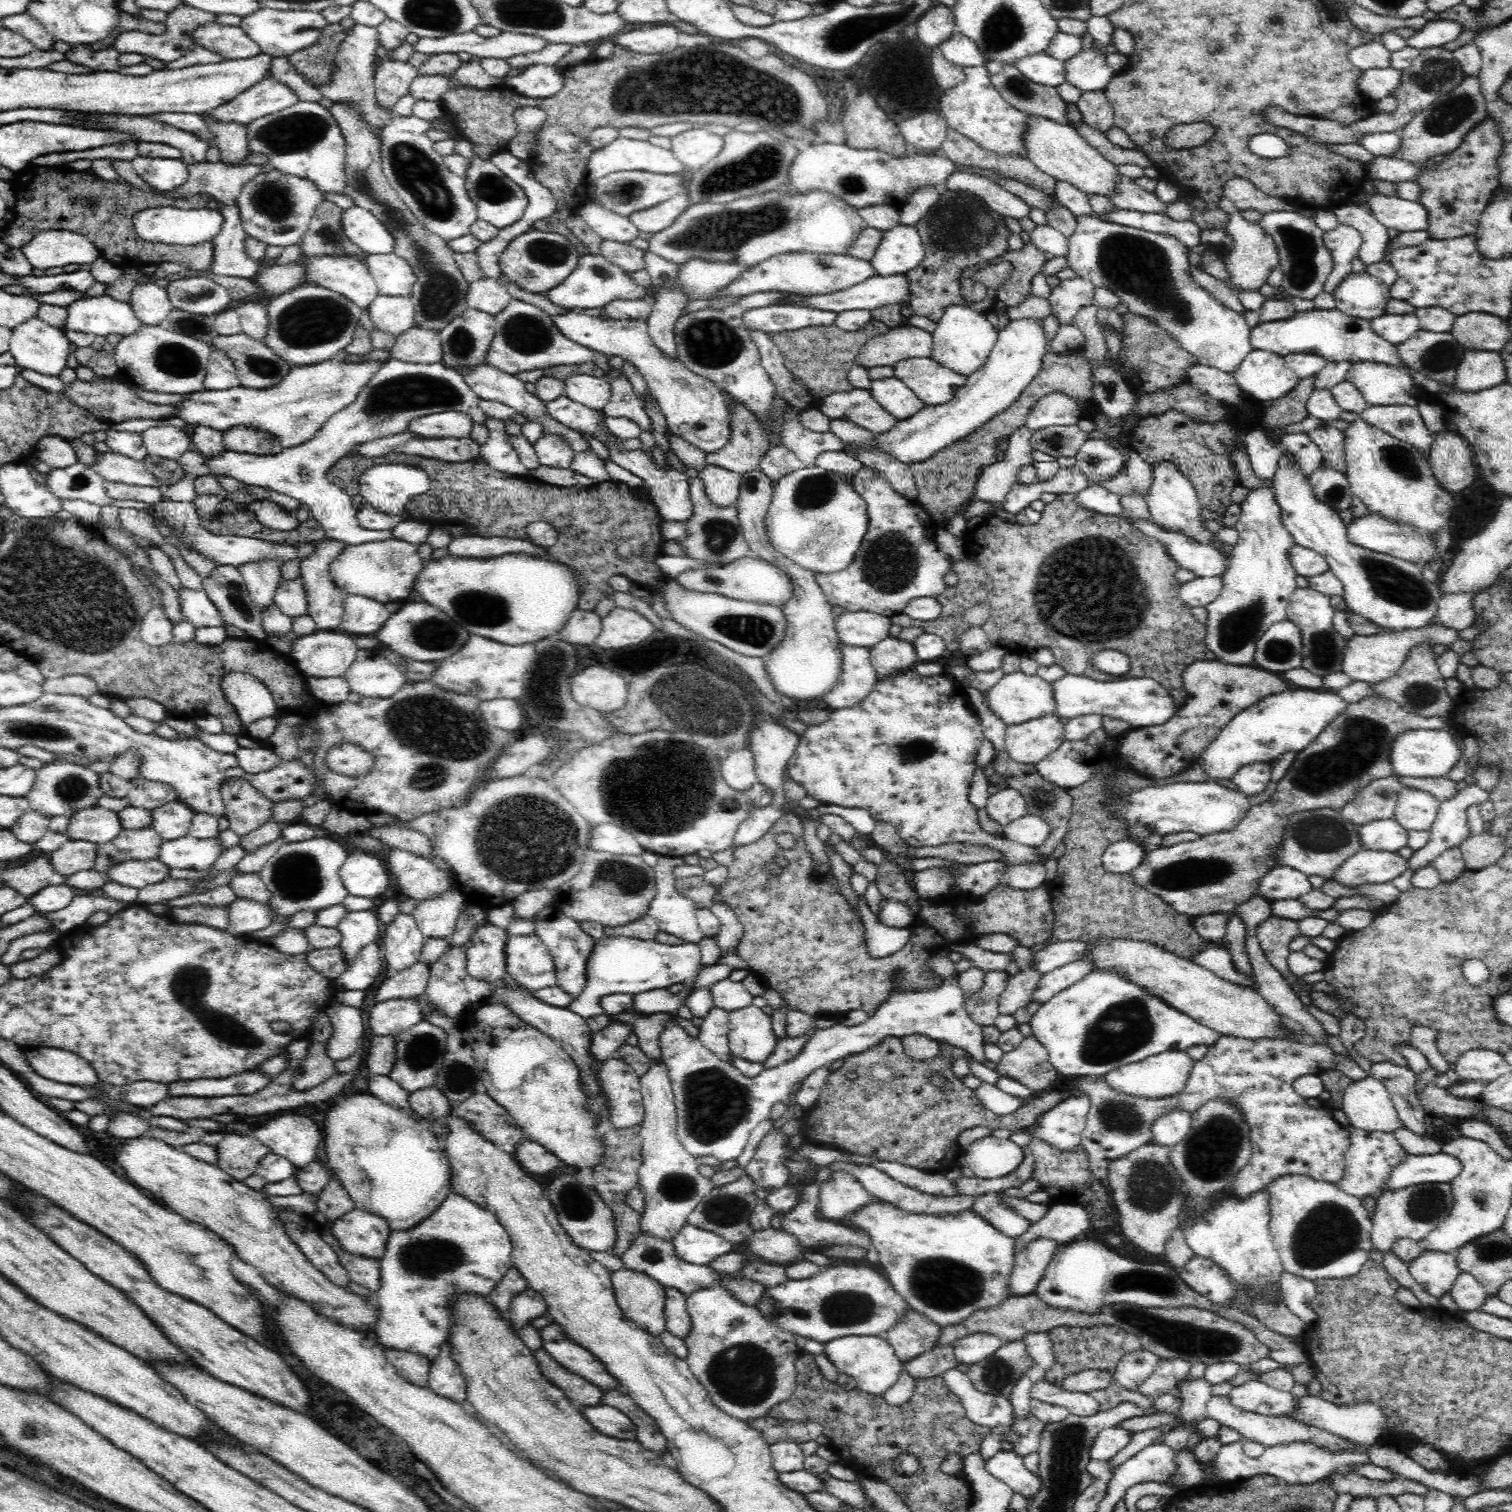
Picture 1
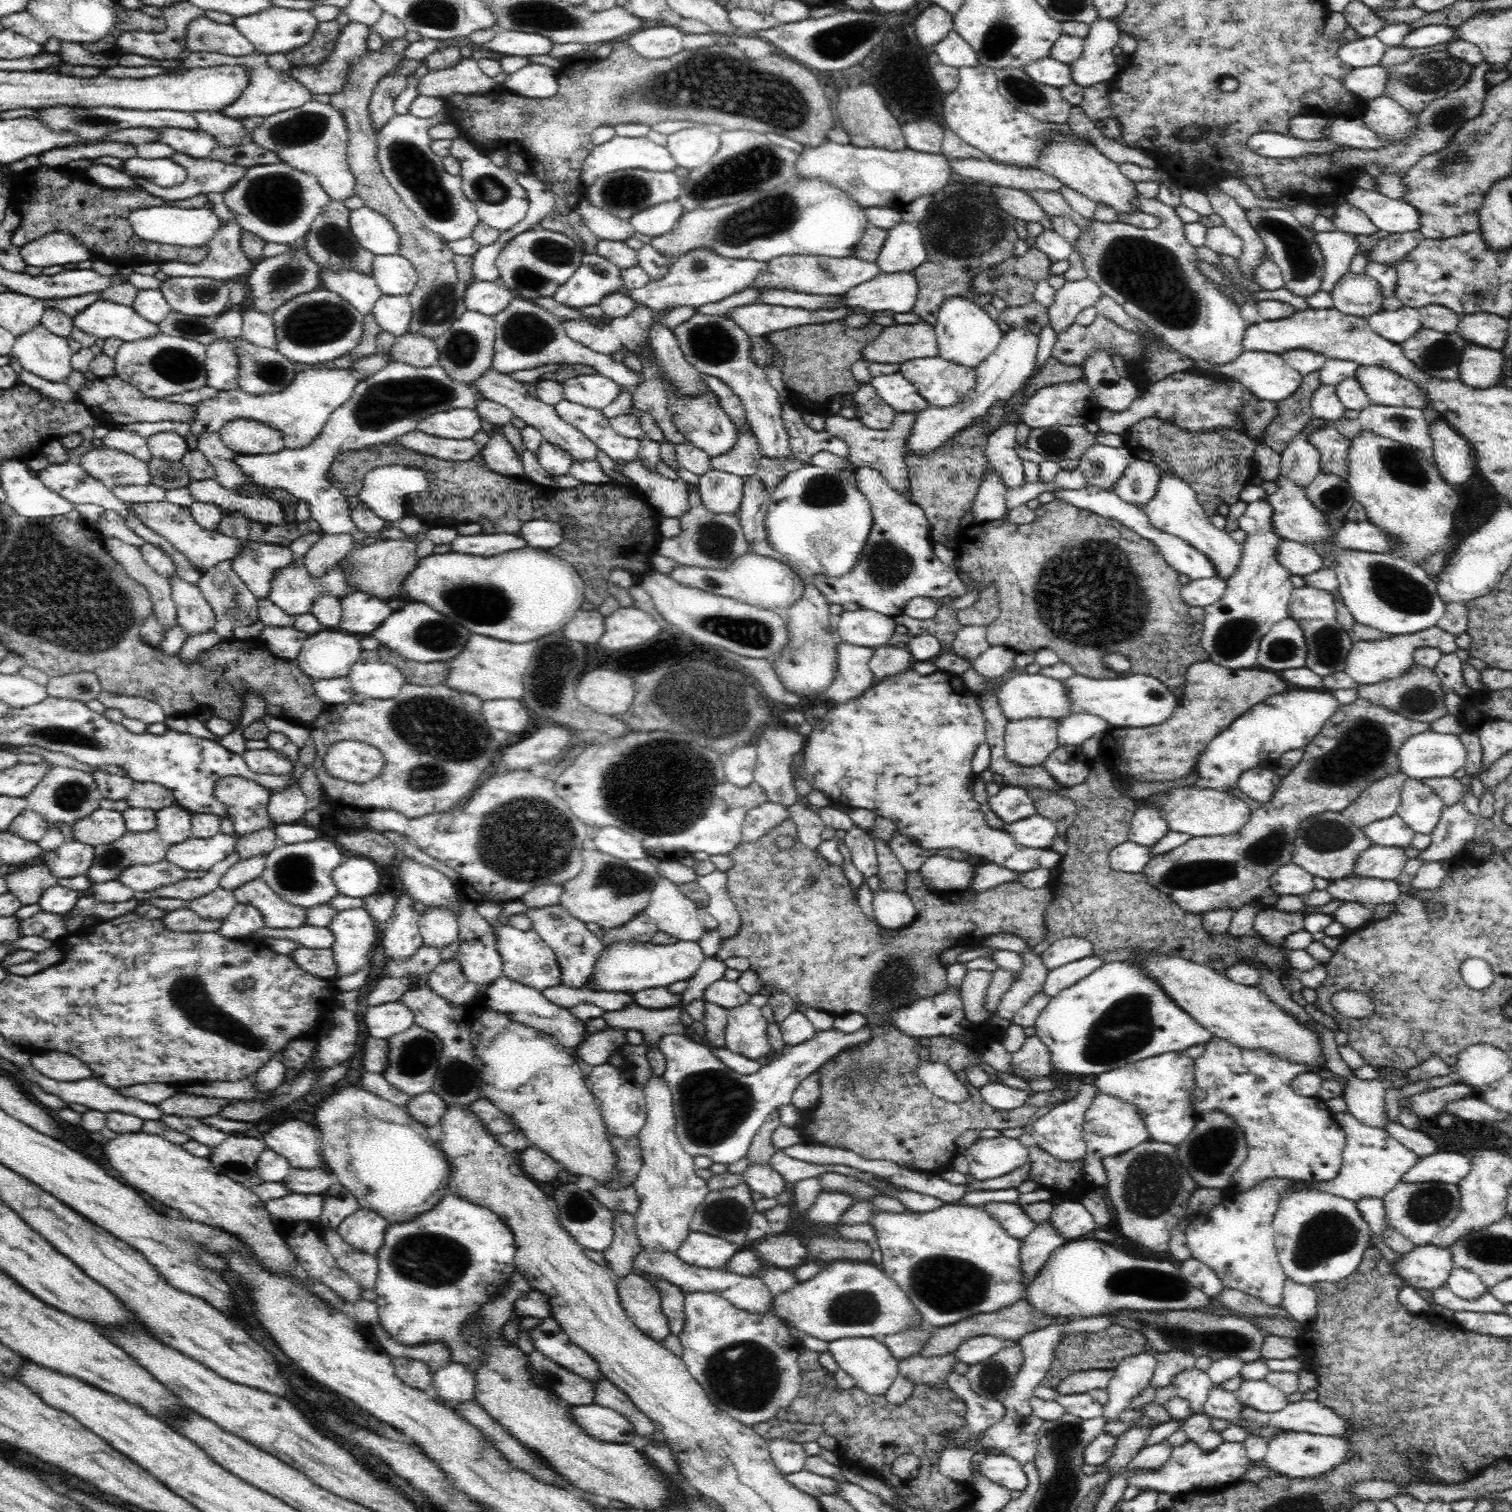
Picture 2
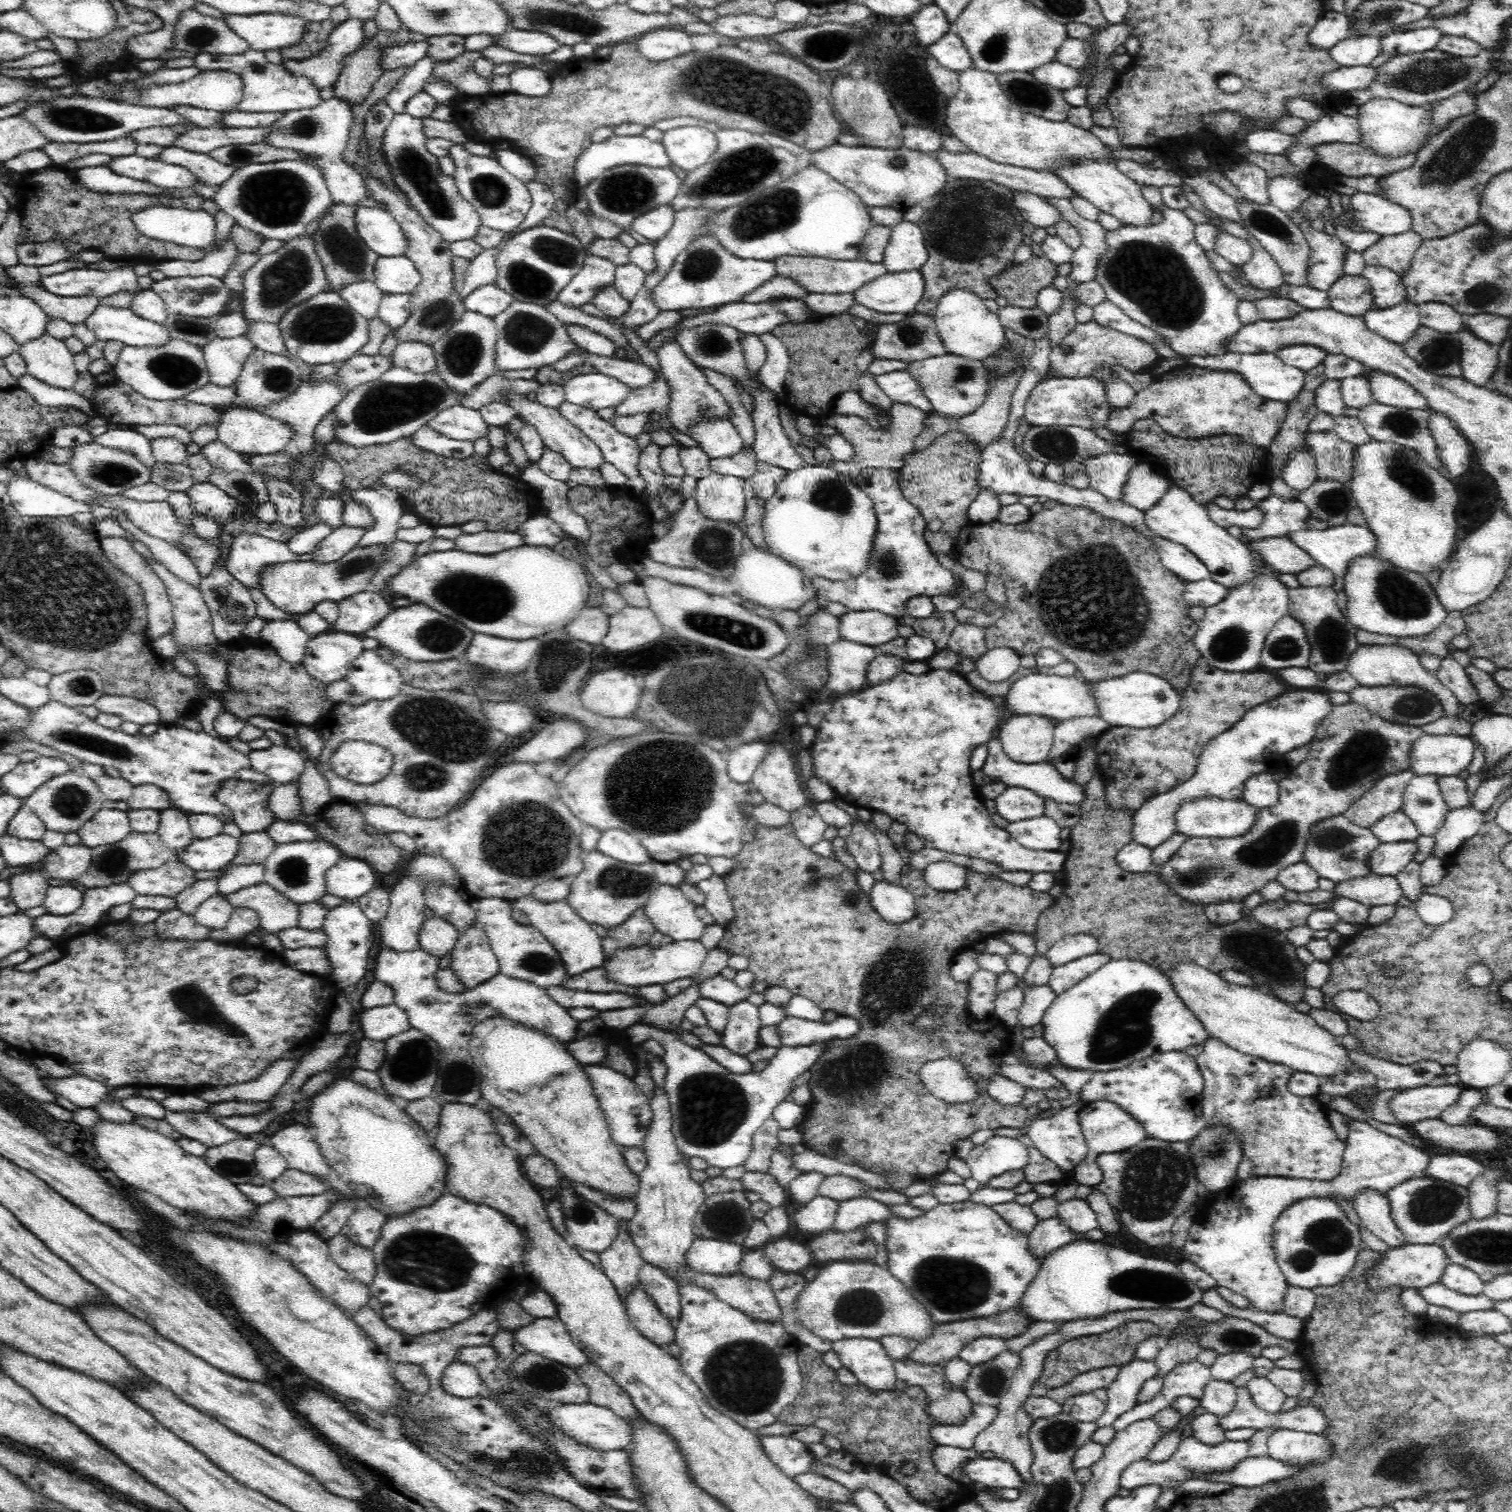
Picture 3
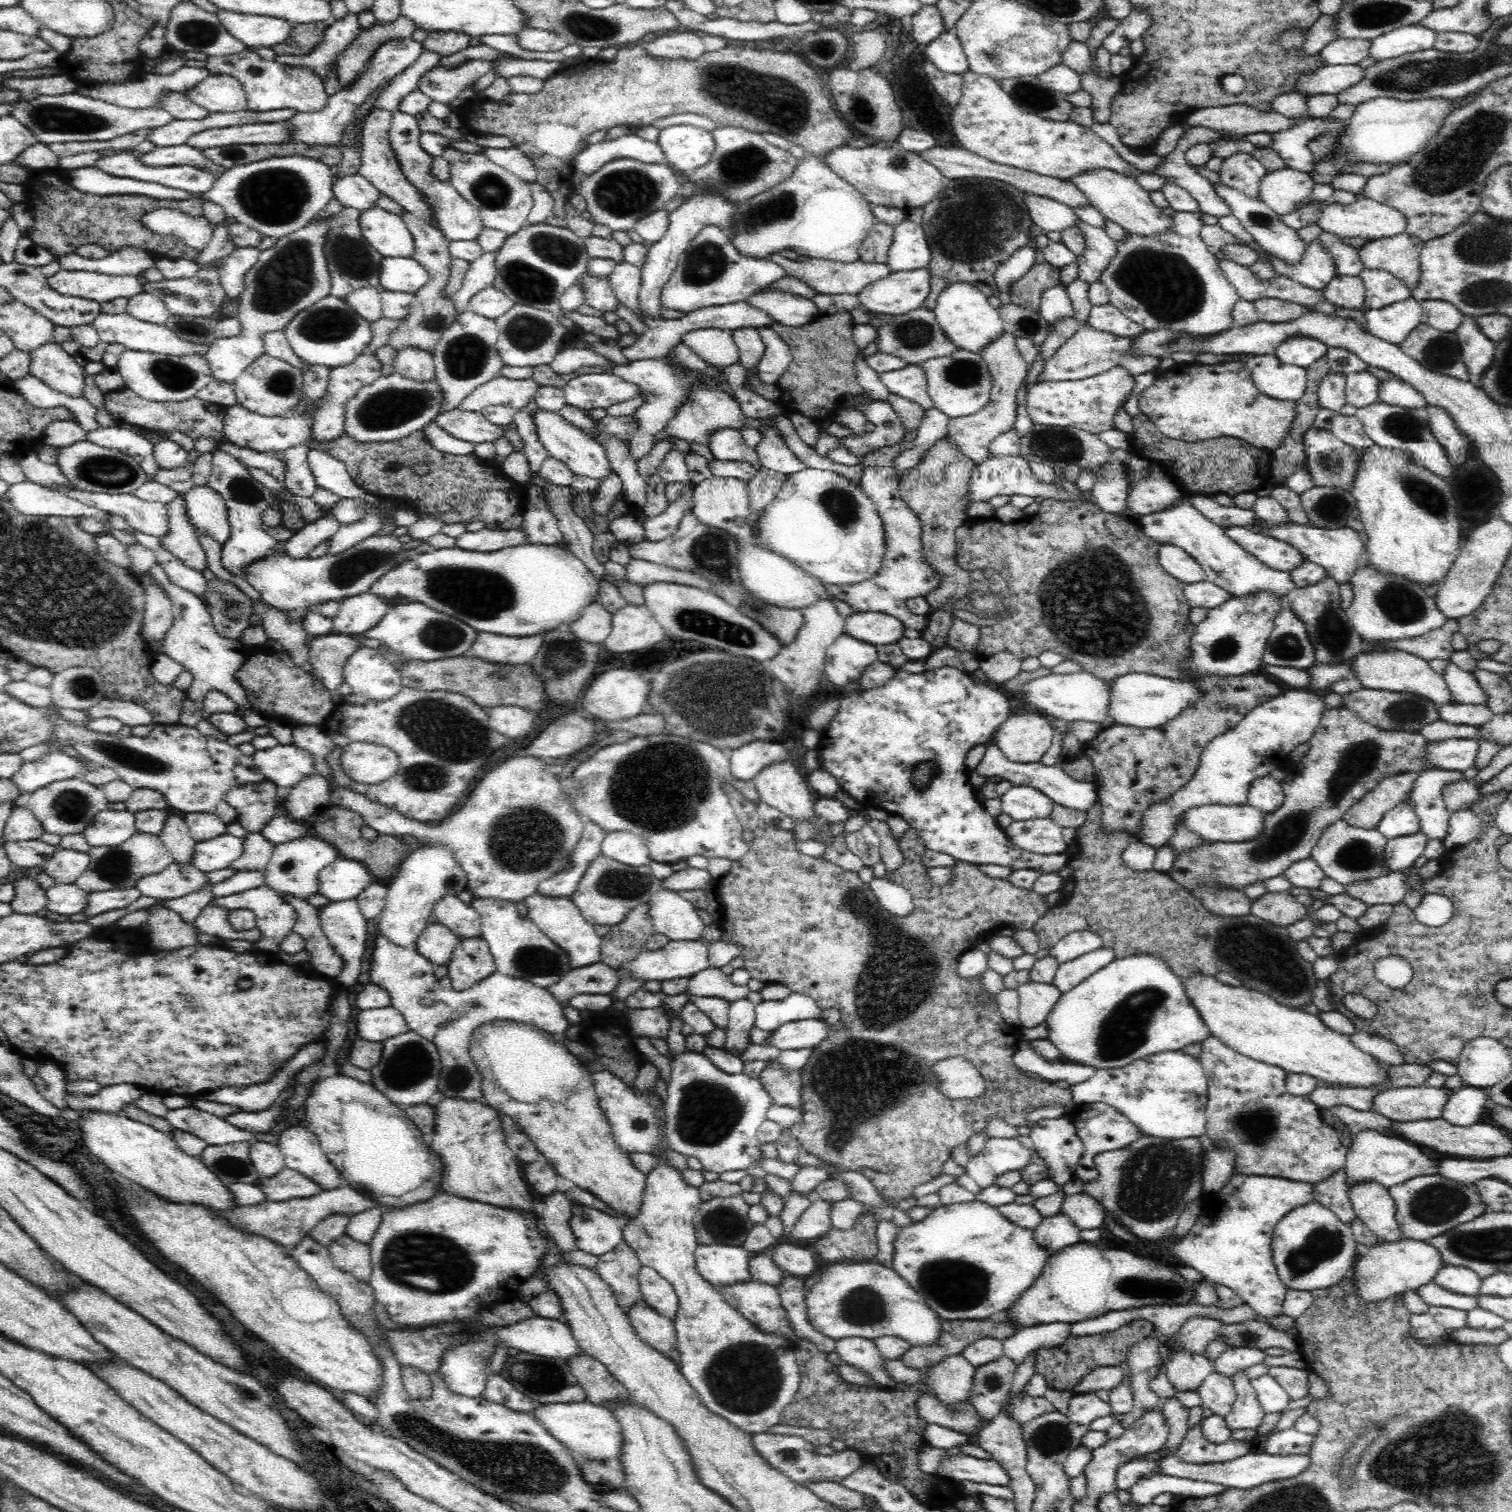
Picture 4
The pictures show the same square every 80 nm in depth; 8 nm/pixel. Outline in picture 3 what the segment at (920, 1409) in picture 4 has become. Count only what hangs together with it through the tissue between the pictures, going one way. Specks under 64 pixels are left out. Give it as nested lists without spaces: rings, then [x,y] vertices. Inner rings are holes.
[[[912,1359],[894,1360],[894,1374],[896,1380],[904,1381],[907,1386],[919,1386],[926,1393],[926,1413],[930,1419],[938,1421],[941,1428],[963,1425],[972,1414],[973,1402],[965,1391],[956,1391],[944,1385],[944,1369],[942,1365],[920,1365]]]

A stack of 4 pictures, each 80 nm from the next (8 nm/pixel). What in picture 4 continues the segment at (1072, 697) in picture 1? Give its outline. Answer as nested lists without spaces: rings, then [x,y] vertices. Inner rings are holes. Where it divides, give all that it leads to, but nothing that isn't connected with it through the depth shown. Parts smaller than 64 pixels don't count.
[[[1126,674],[1113,681],[1109,715],[1114,718],[1115,724],[1139,729],[1158,728],[1174,720],[1182,711],[1193,707],[1204,695],[1198,689],[1196,682],[1190,680],[1174,680],[1150,674]]]

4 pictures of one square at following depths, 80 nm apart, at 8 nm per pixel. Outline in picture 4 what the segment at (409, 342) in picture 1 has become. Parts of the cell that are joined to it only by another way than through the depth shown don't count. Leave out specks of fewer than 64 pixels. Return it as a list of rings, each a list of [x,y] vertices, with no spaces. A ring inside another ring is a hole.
[[[403,348],[396,353],[393,370],[406,379],[427,383],[436,381],[432,353],[415,348]]]

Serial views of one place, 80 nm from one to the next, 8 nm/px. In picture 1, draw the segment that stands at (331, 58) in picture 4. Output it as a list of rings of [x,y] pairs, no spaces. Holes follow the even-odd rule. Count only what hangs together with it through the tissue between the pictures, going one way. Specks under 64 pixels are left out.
[[[354,24],[350,30],[346,32],[344,40],[338,46],[336,52],[335,66],[330,81],[322,85],[314,85],[315,88],[332,103],[346,103],[348,105],[358,105],[361,110],[364,121],[370,125],[370,129],[374,133],[380,132],[391,122],[394,116],[393,111],[382,111],[378,107],[375,98],[375,59],[377,58],[376,42],[379,38],[376,27],[367,27],[363,24]]]

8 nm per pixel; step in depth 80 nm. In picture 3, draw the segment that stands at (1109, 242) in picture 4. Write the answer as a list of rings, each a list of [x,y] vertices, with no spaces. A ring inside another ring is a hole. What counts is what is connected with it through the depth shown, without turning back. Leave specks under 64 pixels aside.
[[[1052,198],[1048,200],[1048,203],[1054,205],[1065,220],[1077,228],[1081,236],[1079,250],[1073,251],[1070,259],[1073,271],[1068,276],[1069,281],[1087,283],[1094,280],[1099,260],[1107,251],[1103,226],[1098,221],[1092,222],[1082,218],[1075,212],[1071,202]]]

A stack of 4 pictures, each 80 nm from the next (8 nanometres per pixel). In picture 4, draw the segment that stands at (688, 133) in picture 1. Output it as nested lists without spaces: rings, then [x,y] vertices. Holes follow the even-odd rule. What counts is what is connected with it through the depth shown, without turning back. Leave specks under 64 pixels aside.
[[[680,124],[659,132],[657,144],[664,153],[664,160],[676,170],[691,173],[708,164],[715,143],[710,131]]]

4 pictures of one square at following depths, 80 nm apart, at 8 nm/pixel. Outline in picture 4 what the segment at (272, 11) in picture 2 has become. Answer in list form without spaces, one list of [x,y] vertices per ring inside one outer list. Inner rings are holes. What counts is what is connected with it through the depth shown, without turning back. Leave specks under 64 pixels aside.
[[[216,8],[216,16],[228,33],[243,45],[270,47],[286,40],[294,24],[270,16],[247,15]]]

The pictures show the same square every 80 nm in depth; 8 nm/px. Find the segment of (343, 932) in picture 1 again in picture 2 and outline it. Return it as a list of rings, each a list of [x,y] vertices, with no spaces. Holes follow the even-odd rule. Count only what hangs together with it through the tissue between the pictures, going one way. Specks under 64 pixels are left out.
[[[356,906],[350,910],[340,910],[326,924],[332,933],[332,955],[336,965],[334,980],[361,971],[369,964],[369,954],[379,942],[375,927],[364,907]]]

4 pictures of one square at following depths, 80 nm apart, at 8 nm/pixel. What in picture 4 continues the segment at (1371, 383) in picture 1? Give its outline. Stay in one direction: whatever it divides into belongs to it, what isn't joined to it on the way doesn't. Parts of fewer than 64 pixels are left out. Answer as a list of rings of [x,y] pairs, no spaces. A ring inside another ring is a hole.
[[[1391,378],[1379,384],[1379,400],[1402,408],[1422,408],[1427,404],[1418,390],[1398,378]]]

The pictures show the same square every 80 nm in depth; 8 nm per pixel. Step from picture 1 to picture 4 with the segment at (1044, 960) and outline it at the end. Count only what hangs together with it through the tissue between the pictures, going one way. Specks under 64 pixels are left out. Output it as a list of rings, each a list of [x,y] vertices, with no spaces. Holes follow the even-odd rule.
[[[1078,930],[1067,934],[1062,940],[1059,940],[1049,950],[1049,954],[1061,965],[1102,946],[1102,937],[1097,932]]]

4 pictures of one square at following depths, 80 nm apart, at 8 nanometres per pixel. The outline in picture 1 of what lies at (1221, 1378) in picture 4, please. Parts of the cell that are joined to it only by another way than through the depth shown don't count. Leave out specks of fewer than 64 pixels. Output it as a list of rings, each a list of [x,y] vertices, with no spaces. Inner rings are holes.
[[[1212,1394],[1207,1402],[1205,1411],[1206,1417],[1217,1420],[1221,1426],[1228,1426],[1228,1428],[1238,1430],[1242,1434],[1243,1441],[1256,1440],[1256,1442],[1260,1442],[1260,1444],[1264,1444],[1266,1447],[1276,1446],[1276,1444],[1288,1444],[1288,1442],[1298,1442],[1298,1440],[1308,1442],[1309,1440],[1318,1446],[1325,1446],[1326,1448],[1331,1448],[1331,1450],[1340,1450],[1340,1448],[1344,1448],[1344,1446],[1348,1446],[1350,1443],[1340,1436],[1326,1433],[1326,1431],[1316,1429],[1316,1427],[1306,1427],[1298,1423],[1298,1421],[1288,1419],[1288,1417],[1264,1416],[1242,1410],[1229,1402],[1228,1396]]]

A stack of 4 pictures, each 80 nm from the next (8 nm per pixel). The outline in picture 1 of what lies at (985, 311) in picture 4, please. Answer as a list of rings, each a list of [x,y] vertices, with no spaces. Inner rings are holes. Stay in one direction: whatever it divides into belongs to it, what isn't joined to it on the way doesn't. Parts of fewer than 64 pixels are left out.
[[[950,304],[936,322],[933,331],[934,352],[931,358],[942,366],[969,377],[986,362],[997,344],[998,331],[997,327],[988,321],[986,313],[974,310],[970,304]]]

